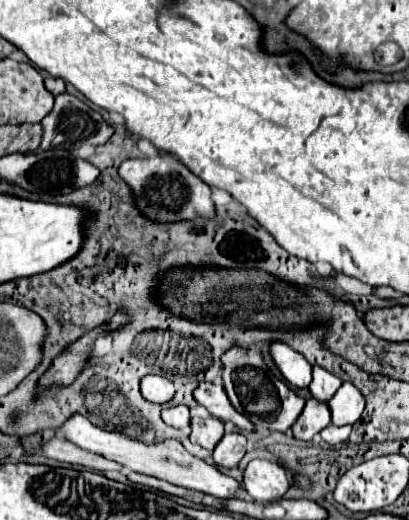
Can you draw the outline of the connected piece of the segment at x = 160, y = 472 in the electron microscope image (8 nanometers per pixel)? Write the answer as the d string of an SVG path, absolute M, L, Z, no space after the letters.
M74 414L64 426L62 432L66 434L66 438L70 442L74 442L76 446L102 454L108 460L114 460L118 464L122 464L124 468L132 470L132 472L140 472L140 474L148 474L160 480L166 480L170 484L188 488L188 490L198 490L204 494L210 494L214 498L232 498L230 490L238 488L238 482L226 474L222 474L220 470L216 470L214 466L206 464L204 460L192 456L180 442L176 440L164 440L160 444L144 444L144 442L136 442L132 438L124 438L124 434L116 434L116 432L106 432L106 430L98 430L98 426L94 426L88 418L84 418L82 414Z

